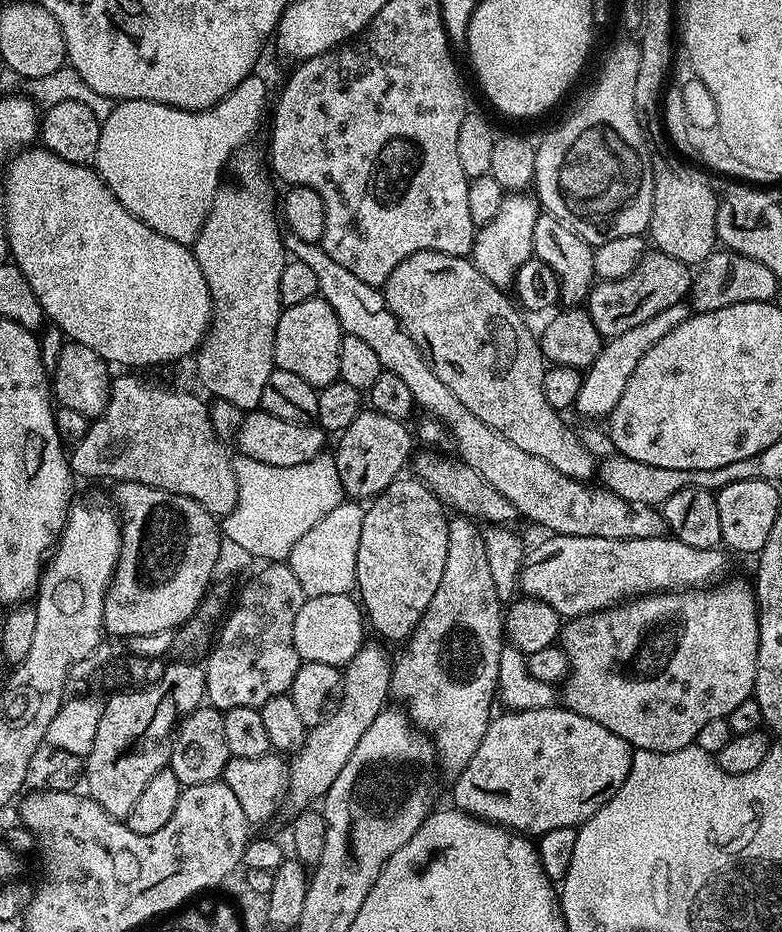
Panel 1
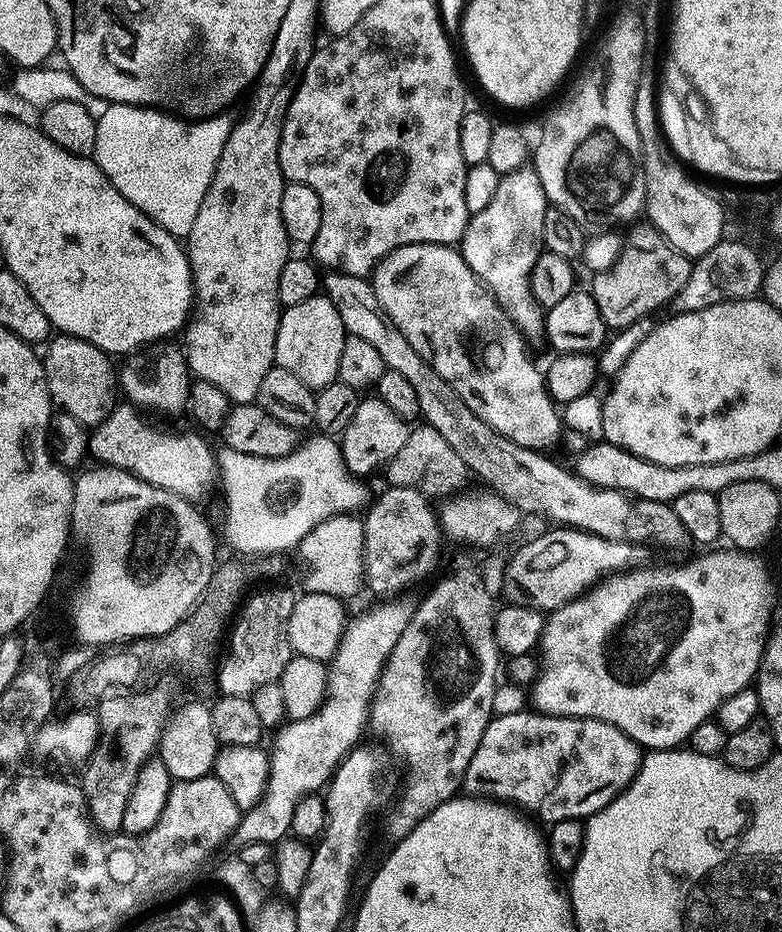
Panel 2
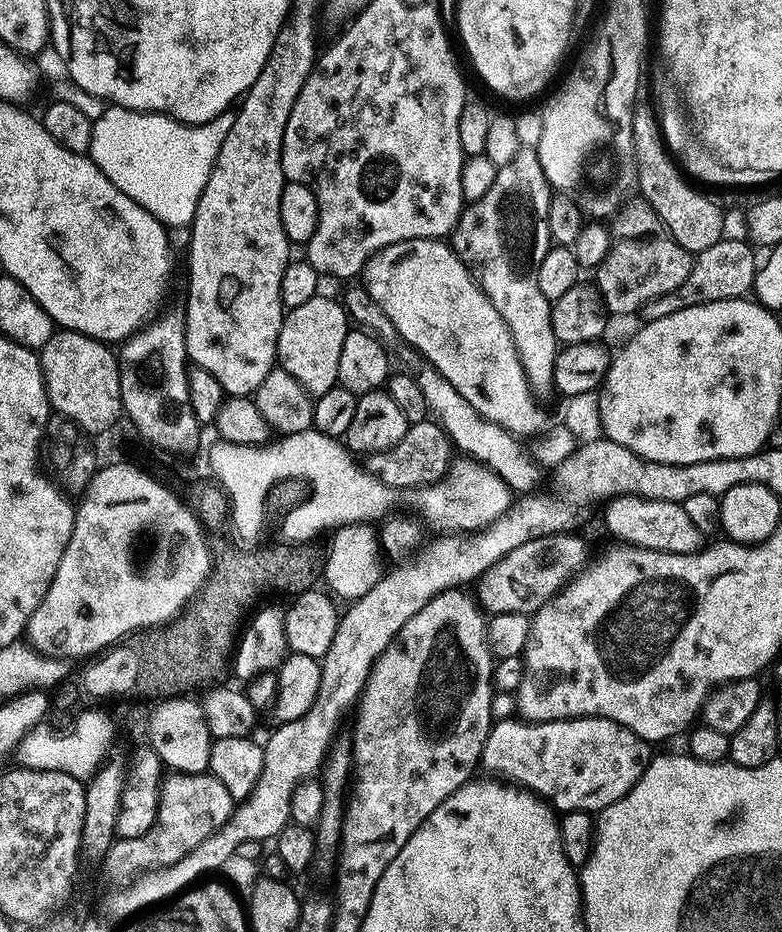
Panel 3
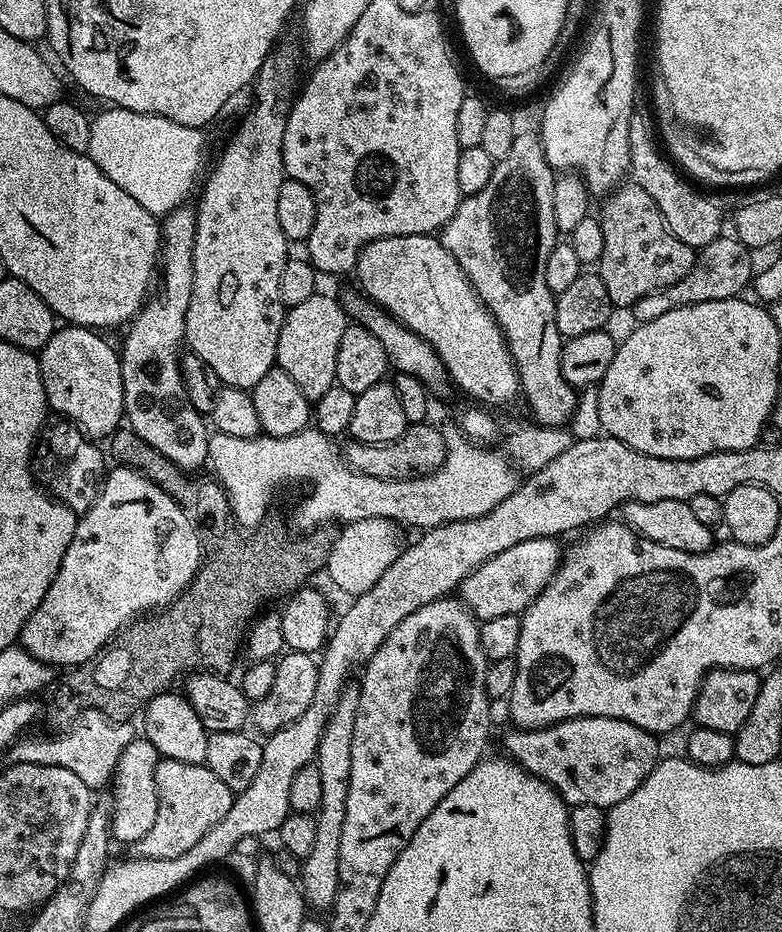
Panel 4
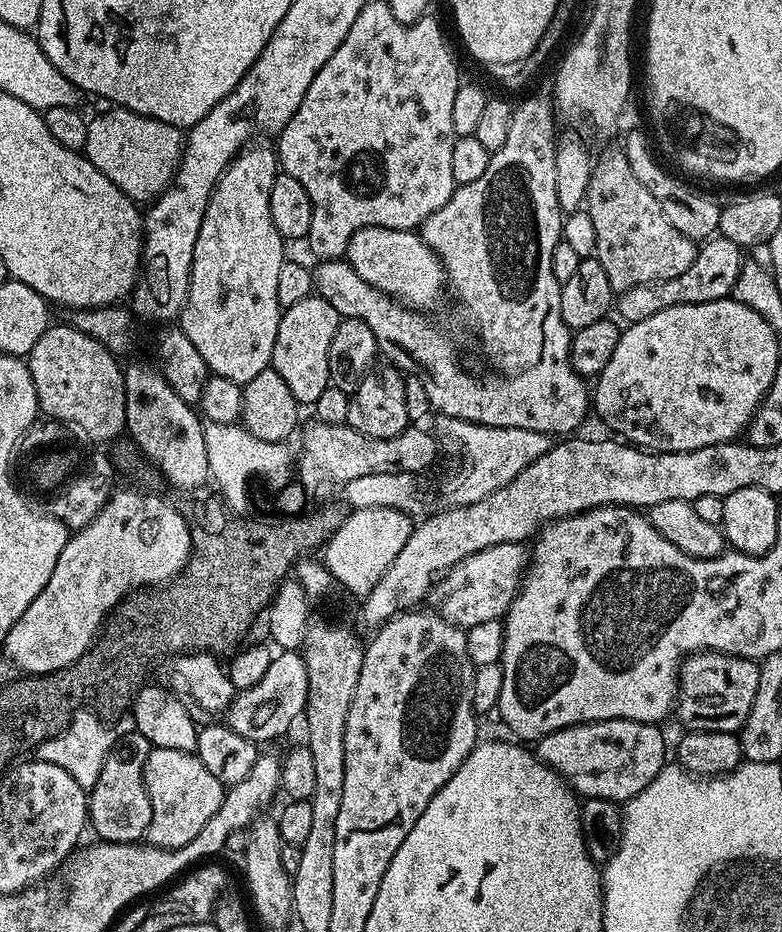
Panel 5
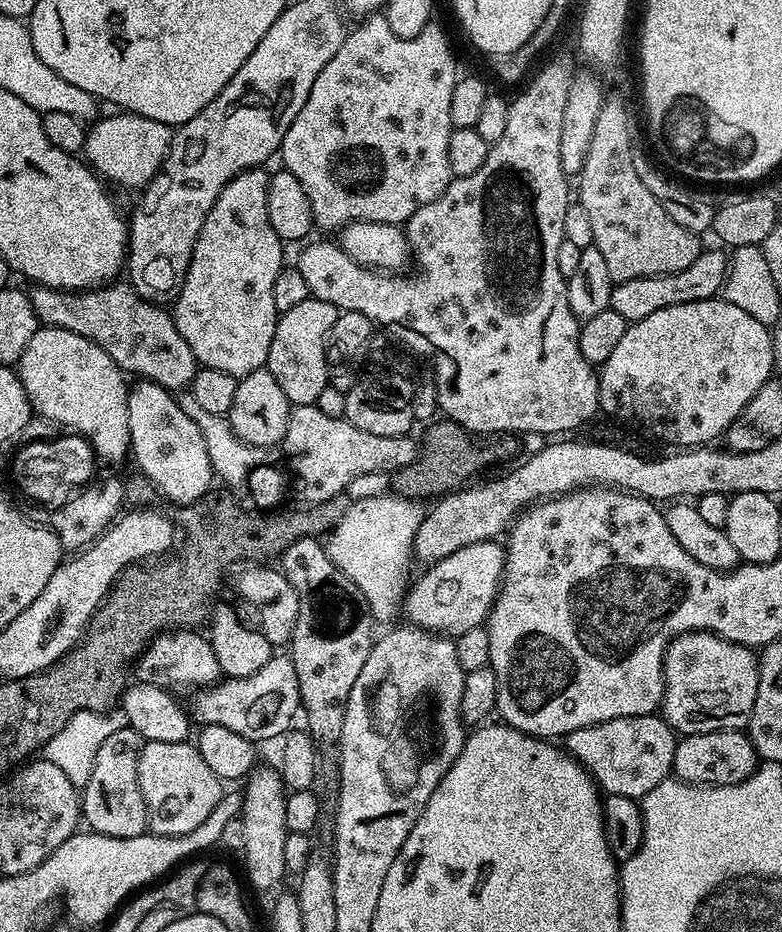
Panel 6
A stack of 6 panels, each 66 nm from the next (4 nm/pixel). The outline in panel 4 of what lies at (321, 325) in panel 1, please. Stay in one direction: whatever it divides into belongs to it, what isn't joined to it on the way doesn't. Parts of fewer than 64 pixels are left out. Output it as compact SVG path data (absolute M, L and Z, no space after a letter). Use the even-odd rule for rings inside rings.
M323 294L306 298L306 302L298 302L298 306L285 311L282 330L278 334L276 364L294 378L294 386L298 386L310 402L326 394L326 390L336 383L338 342L342 342L342 334L349 323L349 317L344 317L343 306L334 297Z

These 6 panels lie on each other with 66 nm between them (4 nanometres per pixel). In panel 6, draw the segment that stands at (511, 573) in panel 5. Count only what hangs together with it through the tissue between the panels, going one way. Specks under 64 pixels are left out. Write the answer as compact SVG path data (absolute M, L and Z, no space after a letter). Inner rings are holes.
M483 540L454 550L454 554L442 558L437 564L427 565L423 569L424 573L413 584L411 581L402 597L403 619L430 633L443 634L449 638L481 627L500 593L505 551L503 543Z

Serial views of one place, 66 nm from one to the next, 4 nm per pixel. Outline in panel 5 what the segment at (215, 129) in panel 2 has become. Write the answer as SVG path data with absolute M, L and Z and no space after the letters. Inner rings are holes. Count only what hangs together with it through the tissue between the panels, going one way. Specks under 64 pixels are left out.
M113 106L108 113L93 115L88 120L83 153L129 198L137 202L151 202L171 184L173 176L176 175L184 142L181 129L131 112L129 108Z

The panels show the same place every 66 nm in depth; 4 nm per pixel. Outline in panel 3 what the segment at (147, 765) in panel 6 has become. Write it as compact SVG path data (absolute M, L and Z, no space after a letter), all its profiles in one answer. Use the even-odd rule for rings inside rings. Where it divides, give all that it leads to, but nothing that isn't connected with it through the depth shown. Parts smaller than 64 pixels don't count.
M172 772L165 775L160 785L160 801L154 826L132 842L132 872L135 877L154 872L158 868L169 868L192 850L198 850L202 842L232 817L234 802L226 786L208 772Z

